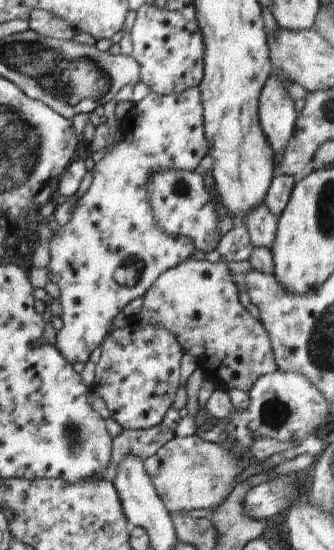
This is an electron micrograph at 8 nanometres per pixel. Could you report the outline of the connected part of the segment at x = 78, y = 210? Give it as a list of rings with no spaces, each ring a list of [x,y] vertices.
[[[199,87],[181,93],[159,95],[150,92],[145,98],[133,103],[120,122],[122,140],[104,155],[98,155],[90,170],[92,183],[88,191],[73,208],[70,221],[53,233],[45,244],[50,261],[45,267],[49,281],[60,289],[62,328],[56,333],[58,352],[70,363],[90,361],[90,354],[100,347],[106,335],[112,331],[114,317],[131,300],[143,298],[158,276],[169,268],[190,259],[194,254],[193,240],[185,236],[167,233],[155,219],[149,203],[147,184],[154,173],[160,171],[194,171],[200,160],[209,152],[209,142],[203,125],[203,106]]]

